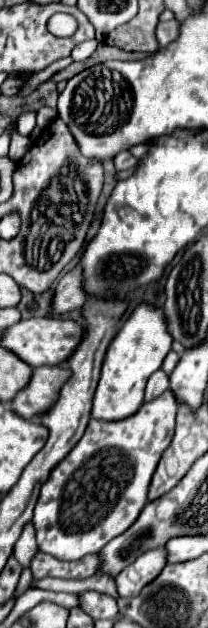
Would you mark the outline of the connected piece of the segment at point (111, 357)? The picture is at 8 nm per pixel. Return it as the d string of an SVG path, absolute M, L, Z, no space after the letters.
M138 303L106 351L100 381L94 393L92 417L104 421L118 421L134 415L142 405L148 377L162 367L162 361L170 349L172 335L168 333L164 309L150 303Z

